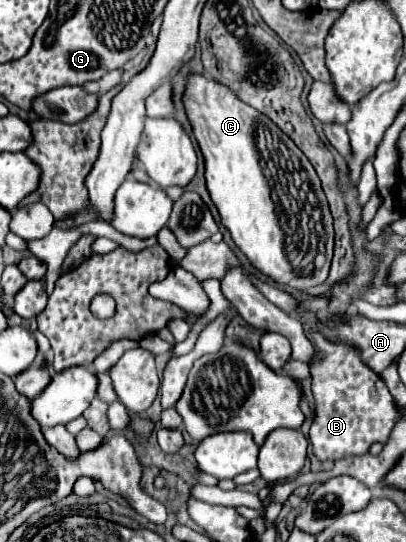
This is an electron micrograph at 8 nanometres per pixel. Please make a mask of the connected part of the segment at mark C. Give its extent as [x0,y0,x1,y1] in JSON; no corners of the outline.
[183,76,335,292]

